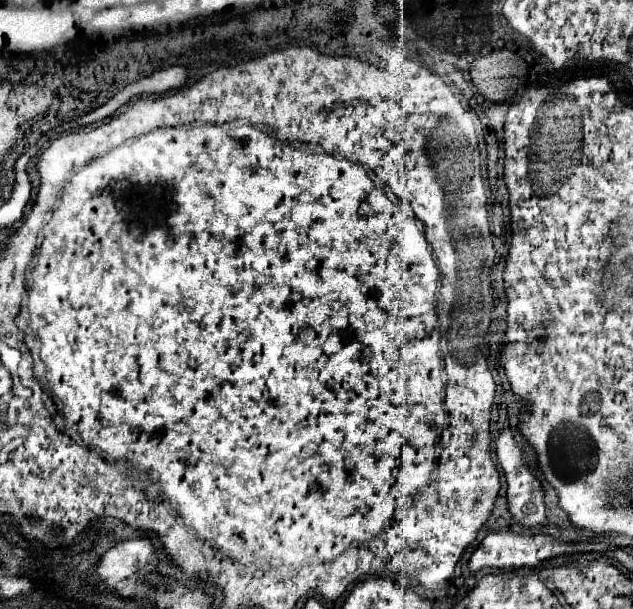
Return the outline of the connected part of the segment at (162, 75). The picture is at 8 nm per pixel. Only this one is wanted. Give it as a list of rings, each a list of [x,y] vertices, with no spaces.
[[[175,65],[175,67],[155,71],[149,77],[141,78],[139,81],[127,85],[125,89],[121,89],[113,99],[109,99],[107,105],[101,105],[99,109],[91,111],[89,115],[77,119],[77,127],[85,127],[85,125],[91,125],[95,121],[103,121],[103,119],[115,115],[123,105],[137,101],[142,95],[155,95],[155,93],[161,95],[161,93],[181,89],[183,85],[187,85],[187,79],[189,79],[189,71],[183,65]]]

